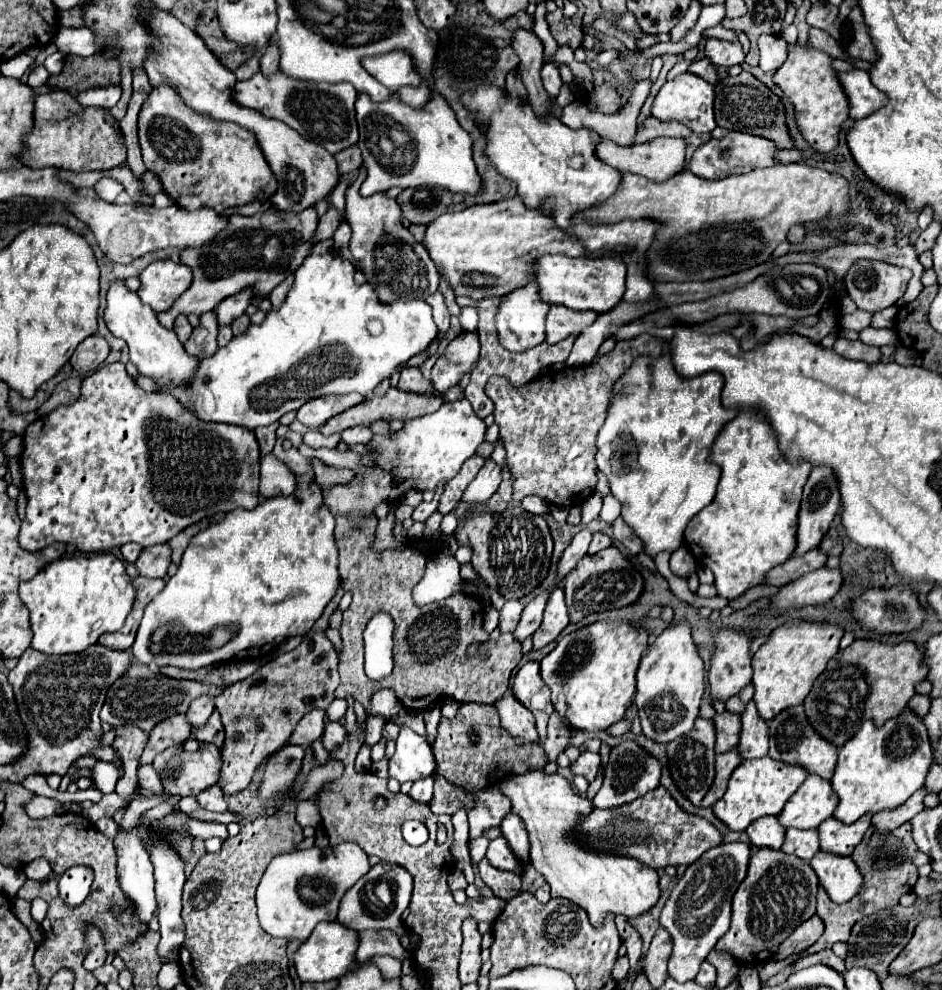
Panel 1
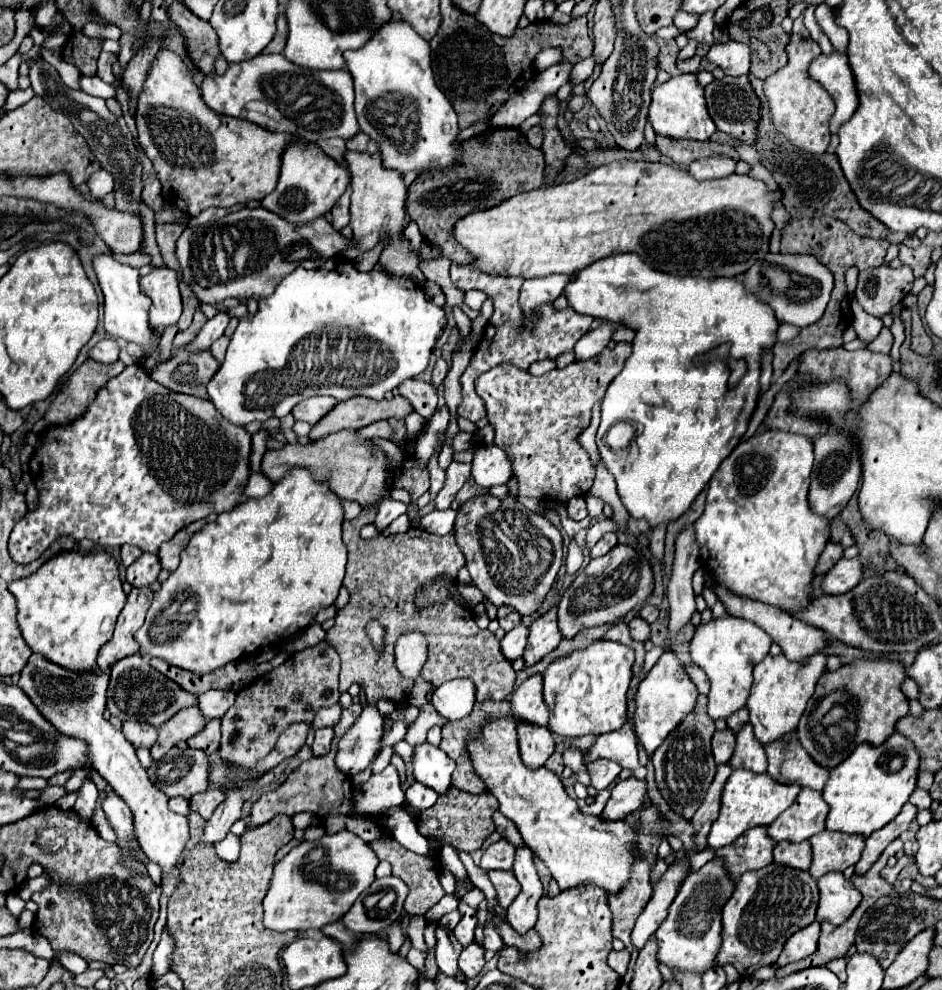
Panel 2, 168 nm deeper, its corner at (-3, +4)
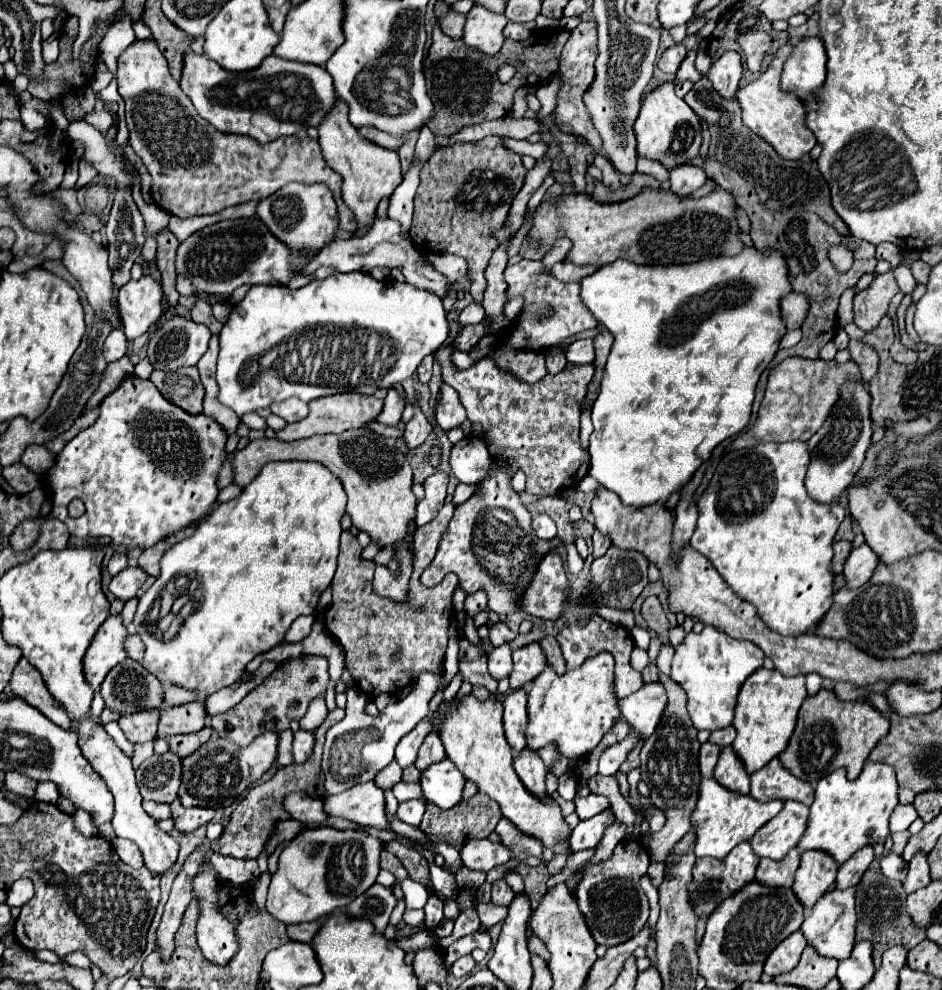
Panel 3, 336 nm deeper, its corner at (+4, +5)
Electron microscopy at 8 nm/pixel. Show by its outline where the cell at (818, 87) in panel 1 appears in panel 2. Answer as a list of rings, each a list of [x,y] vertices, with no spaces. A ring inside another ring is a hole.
[[[792,34],[790,44],[786,46],[786,54],[788,64],[764,80],[764,96],[768,98],[770,106],[770,122],[796,148],[812,154],[824,154],[830,144],[828,124],[834,114],[834,106],[832,98],[828,98],[828,94],[824,94],[824,90],[820,90],[820,86],[808,78],[808,62],[820,54],[820,48],[812,38]]]

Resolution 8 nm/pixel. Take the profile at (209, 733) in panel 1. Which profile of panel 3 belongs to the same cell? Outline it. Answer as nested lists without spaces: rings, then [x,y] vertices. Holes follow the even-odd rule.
[[[203,727],[201,731],[193,733],[193,735],[173,735],[173,737],[169,737],[169,747],[179,757],[187,757],[187,755],[195,753],[201,745],[205,745],[205,741],[211,739],[211,733],[213,733],[211,727]]]

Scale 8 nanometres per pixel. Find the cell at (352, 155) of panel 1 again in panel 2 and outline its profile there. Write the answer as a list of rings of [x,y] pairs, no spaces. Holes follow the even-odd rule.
[[[358,132],[354,138],[350,138],[348,142],[346,142],[346,148],[350,148],[350,150],[366,150],[368,148],[368,142],[370,142],[370,138],[368,138],[368,134],[364,134],[364,132]]]

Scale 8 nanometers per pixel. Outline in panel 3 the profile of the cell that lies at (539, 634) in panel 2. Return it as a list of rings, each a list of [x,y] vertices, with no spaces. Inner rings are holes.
[[[529,643],[513,651],[513,673],[511,673],[511,689],[523,687],[527,681],[535,679],[545,669],[545,651],[539,643]]]

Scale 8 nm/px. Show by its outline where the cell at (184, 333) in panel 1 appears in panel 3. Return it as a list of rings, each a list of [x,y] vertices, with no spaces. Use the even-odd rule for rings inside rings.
[[[169,229],[159,231],[155,235],[155,241],[157,241],[157,265],[161,271],[163,291],[165,291],[169,309],[173,309],[179,301],[179,291],[175,289],[175,279],[177,279],[177,275],[175,275],[175,251],[179,247],[179,241]]]

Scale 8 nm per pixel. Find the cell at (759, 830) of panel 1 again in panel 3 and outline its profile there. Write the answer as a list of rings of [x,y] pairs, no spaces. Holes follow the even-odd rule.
[[[749,841],[737,845],[725,859],[717,861],[717,859],[697,859],[693,865],[693,881],[689,883],[689,897],[691,903],[695,905],[695,913],[699,915],[709,915],[725,897],[729,897],[731,893],[737,893],[743,885],[751,883],[755,879],[755,869],[757,869],[757,861],[759,857],[753,853],[753,847]]]

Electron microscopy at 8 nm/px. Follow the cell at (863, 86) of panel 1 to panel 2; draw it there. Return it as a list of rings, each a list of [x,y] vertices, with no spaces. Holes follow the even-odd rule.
[[[834,50],[830,56],[820,54],[818,58],[814,58],[808,66],[808,76],[818,82],[834,100],[836,104],[836,112],[834,118],[830,122],[830,132],[838,132],[840,124],[846,122],[856,106],[858,106],[858,98],[856,98],[856,86],[852,84],[852,70],[848,66],[846,54]]]

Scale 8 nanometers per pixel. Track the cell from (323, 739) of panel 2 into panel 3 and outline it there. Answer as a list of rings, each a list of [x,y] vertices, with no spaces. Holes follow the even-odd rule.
[[[297,731],[295,743],[293,743],[295,763],[303,763],[305,759],[309,759],[313,753],[313,747],[315,747],[315,735],[311,731]]]

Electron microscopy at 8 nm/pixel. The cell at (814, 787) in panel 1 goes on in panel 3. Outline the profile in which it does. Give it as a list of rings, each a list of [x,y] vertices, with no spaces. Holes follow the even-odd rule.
[[[785,801],[785,807],[781,813],[777,813],[771,821],[767,821],[753,837],[751,837],[751,847],[759,857],[769,857],[769,859],[783,859],[791,847],[801,841],[801,833],[805,833],[805,821],[809,819],[809,807],[807,805],[797,805],[797,801]]]

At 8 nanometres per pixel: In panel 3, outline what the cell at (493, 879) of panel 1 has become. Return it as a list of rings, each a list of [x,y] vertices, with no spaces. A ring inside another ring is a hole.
[[[503,879],[495,881],[493,887],[491,887],[491,903],[493,903],[493,905],[503,905],[503,907],[507,907],[507,905],[511,903],[513,895],[515,895],[513,889],[511,889]]]

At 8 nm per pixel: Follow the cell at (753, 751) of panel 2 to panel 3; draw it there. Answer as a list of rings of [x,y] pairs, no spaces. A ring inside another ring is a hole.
[[[723,747],[721,755],[719,755],[719,763],[715,767],[715,775],[717,781],[733,791],[739,793],[749,793],[749,773],[743,765],[743,761],[739,759],[739,755],[735,755],[733,747]]]

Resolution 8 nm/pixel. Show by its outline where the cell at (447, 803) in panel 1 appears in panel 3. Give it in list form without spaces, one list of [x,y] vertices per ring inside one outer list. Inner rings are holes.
[[[475,793],[475,797],[471,797],[467,801],[461,801],[461,805],[455,805],[453,809],[439,809],[437,805],[427,803],[425,817],[423,817],[419,827],[431,837],[443,839],[443,841],[447,841],[451,845],[463,845],[465,841],[487,837],[495,829],[495,825],[499,823],[501,817],[503,817],[501,809],[493,799],[489,799],[483,793]]]

